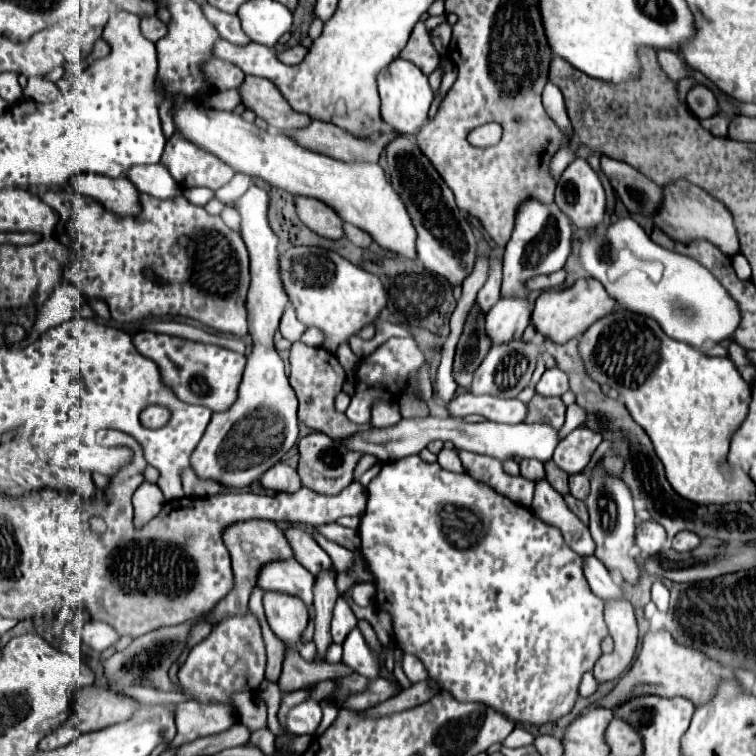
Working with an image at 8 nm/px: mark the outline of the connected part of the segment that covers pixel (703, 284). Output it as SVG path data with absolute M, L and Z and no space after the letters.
M620 218L604 236L588 232L588 238L580 244L580 262L590 276L602 282L606 292L622 308L656 320L674 340L702 348L706 340L728 342L738 328L738 302L730 298L718 278L714 278L698 260L652 242L632 218Z

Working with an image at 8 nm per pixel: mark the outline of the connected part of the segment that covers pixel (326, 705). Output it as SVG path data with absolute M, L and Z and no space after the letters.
M322 700L320 705L323 711L323 717L320 726L315 732L315 736L319 736L319 734L322 735L326 729L335 721L338 715L338 708L333 706L332 703Z

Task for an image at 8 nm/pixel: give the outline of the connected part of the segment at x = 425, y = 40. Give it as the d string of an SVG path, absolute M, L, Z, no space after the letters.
M418 22L410 34L410 40L406 44L406 48L402 50L400 58L416 64L426 76L430 76L438 64L440 64L440 58L438 58L438 52L434 50L432 42L430 42L430 32L424 28L424 22Z

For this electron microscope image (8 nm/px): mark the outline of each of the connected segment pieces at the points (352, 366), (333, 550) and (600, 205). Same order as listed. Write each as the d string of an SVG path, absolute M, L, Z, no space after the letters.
M342 344L342 346L338 348L336 358L338 358L338 362L342 364L342 368L346 370L346 374L352 374L352 372L356 370L356 366L358 366L358 358L352 354L352 350L350 350L348 344Z
M314 534L314 538L316 538L316 542L328 552L330 560L334 562L334 570L336 570L336 572L350 572L350 568L354 566L354 556L356 556L354 552L350 552L350 550L338 546L336 542L326 540L326 538L320 536L320 534Z
M576 158L556 184L556 204L576 228L594 230L606 212L606 194L598 174L584 158Z

